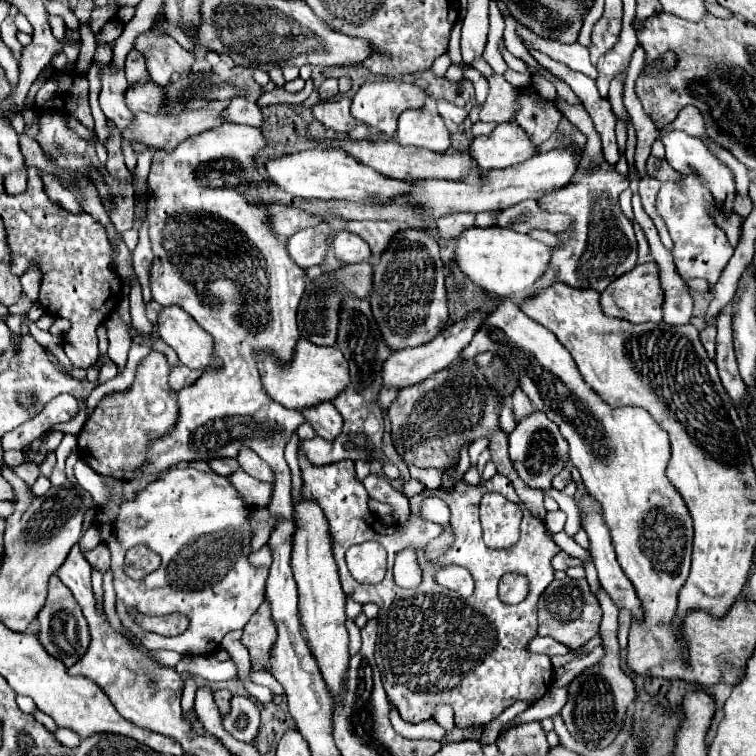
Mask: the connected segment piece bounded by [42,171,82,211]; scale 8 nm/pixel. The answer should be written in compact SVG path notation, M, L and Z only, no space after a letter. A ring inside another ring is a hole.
M42 171L42 177L46 179L44 183L46 183L46 189L48 189L48 193L50 193L50 199L52 199L52 201L56 201L56 203L64 205L64 207L66 207L66 209L70 209L70 211L80 211L80 209L82 209L82 207L80 207L80 203L78 203L78 199L76 199L70 191L62 189L62 187L60 187L60 183L58 183L52 175L48 175L48 173L44 173L44 171Z

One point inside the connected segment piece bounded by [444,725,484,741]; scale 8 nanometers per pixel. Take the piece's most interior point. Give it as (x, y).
(463, 734)

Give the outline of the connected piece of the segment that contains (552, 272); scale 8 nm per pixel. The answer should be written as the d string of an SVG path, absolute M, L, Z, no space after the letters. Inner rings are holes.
M562 99L556 101L564 117L588 137L588 143L582 151L582 163L586 163L586 167L582 167L582 171L578 171L578 175L574 175L566 187L546 193L542 199L538 199L538 205L544 213L566 213L572 217L572 225L568 231L556 233L560 245L552 247L550 267L546 267L546 273L542 279L538 279L538 283L534 283L530 293L538 293L550 287L554 283L554 277L556 281L562 281L570 287L604 291L614 279L634 269L638 259L638 243L632 223L618 205L618 195L630 187L630 175L616 173L616 167L604 159L600 135L594 129L586 109L582 105L568 105ZM594 161L598 167L594 167Z

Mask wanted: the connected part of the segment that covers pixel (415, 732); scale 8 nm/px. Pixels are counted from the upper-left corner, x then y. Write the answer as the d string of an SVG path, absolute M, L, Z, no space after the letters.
M390 705L390 723L394 727L394 731L398 731L402 737L408 737L408 739L436 739L436 741L442 741L442 737L446 735L444 729L436 723L436 721L424 721L424 723L418 723L418 725L410 725L406 721L400 719L398 711Z

